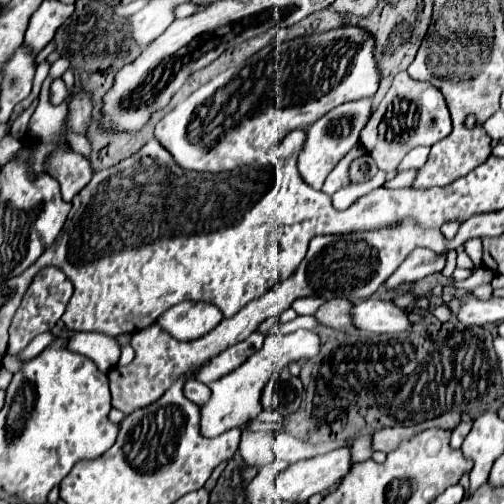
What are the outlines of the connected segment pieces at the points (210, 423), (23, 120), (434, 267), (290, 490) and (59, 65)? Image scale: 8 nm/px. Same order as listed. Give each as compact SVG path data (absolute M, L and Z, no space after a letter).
M299 329L299 331L295 331L291 335L283 335L283 337L281 335L265 337L261 351L251 355L235 371L227 373L225 377L217 379L215 383L209 383L211 397L205 405L201 405L201 435L217 437L223 431L229 431L235 427L243 431L261 413L261 403L259 403L261 389L265 387L269 377L275 373L275 369L277 367L283 369L289 363L299 361L299 359L313 359L317 353L319 353L319 337L307 329Z
M39 98L35 99L31 106L25 110L12 124L11 135L17 139L23 138L27 135L29 120L39 103Z
M417 247L399 265L399 269L387 279L385 287L393 289L393 287L397 287L401 283L413 283L413 281L419 281L419 279L423 279L427 275L441 273L445 263L447 263L447 257L441 257L441 255L437 255L437 253L433 253L431 249L425 249L425 247Z
M349 447L297 461L281 471L275 479L281 501L303 503L315 493L327 491L349 471Z
M60 57L54 63L51 64L49 70L49 76L53 79L60 78L64 72L70 68L70 62L65 57Z

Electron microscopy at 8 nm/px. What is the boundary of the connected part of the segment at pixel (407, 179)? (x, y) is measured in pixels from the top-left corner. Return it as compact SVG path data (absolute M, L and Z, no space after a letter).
M403 171L403 173L395 175L395 179L391 179L391 181L385 181L385 183L383 183L383 187L387 187L387 189L409 187L409 185L413 183L413 179L415 179L415 173L417 173L417 171Z

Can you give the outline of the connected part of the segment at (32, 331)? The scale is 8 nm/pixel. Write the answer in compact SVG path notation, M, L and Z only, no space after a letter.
M45 267L45 269L41 269L41 271L33 277L33 281L31 281L29 289L25 291L23 301L21 301L21 305L19 305L13 321L11 321L7 353L15 355L15 353L23 351L35 335L45 333L45 331L49 331L51 327L55 327L55 323L57 323L57 321L61 319L61 315L65 313L65 307L67 307L71 295L73 295L73 283L67 279L67 275L65 275L61 269L57 269L57 267Z

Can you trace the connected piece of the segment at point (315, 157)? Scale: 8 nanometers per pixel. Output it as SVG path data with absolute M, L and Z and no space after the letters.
M367 97L367 99L351 101L351 103L331 109L327 115L323 115L323 119L315 121L307 129L307 143L303 151L299 153L299 173L309 187L313 189L323 187L323 181L333 171L333 167L357 145L359 133L367 125L371 113L373 113L373 107L371 107L371 99Z

